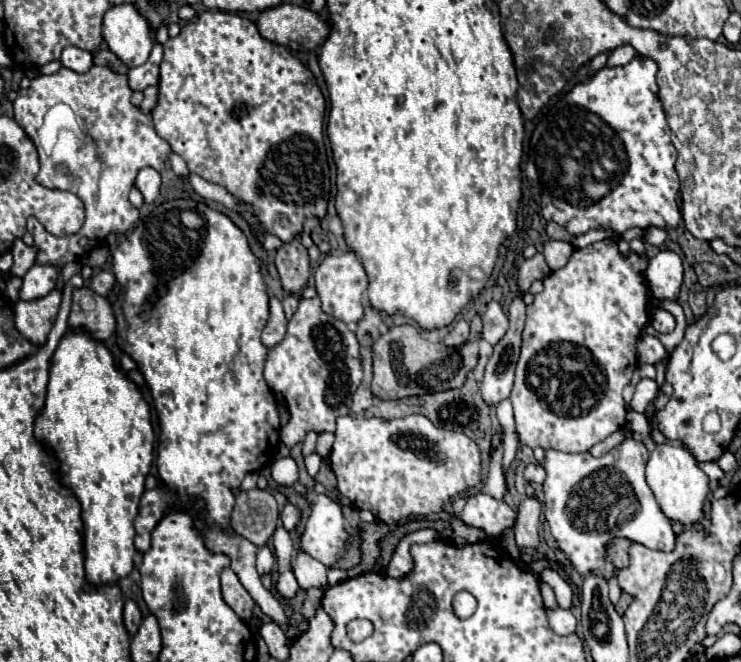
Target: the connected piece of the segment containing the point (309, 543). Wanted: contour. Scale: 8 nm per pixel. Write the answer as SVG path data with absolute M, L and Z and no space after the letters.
M320 494L312 502L312 516L306 522L300 546L306 554L330 566L346 550L348 532L344 530L344 516L336 502Z

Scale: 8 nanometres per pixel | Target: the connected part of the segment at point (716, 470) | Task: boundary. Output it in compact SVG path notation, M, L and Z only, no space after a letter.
M699 462L698 465L709 477L710 481L720 481L725 473L719 468L716 462Z

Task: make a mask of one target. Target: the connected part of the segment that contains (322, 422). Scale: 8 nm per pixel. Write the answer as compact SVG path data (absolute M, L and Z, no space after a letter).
M318 296L316 298L300 298L298 310L294 312L294 316L288 322L288 332L286 332L284 340L268 352L264 378L274 392L278 392L286 398L290 420L282 428L280 440L292 448L294 444L302 442L308 432L334 432L336 430L336 418L350 414L352 396L362 382L360 344L358 344L354 332L350 332L342 320L328 316L320 308Z

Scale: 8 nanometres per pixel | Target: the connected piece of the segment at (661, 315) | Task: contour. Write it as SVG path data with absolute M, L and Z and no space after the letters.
M658 308L652 314L652 326L654 326L656 332L672 332L674 326L676 326L676 320L674 320L674 316L670 312Z

